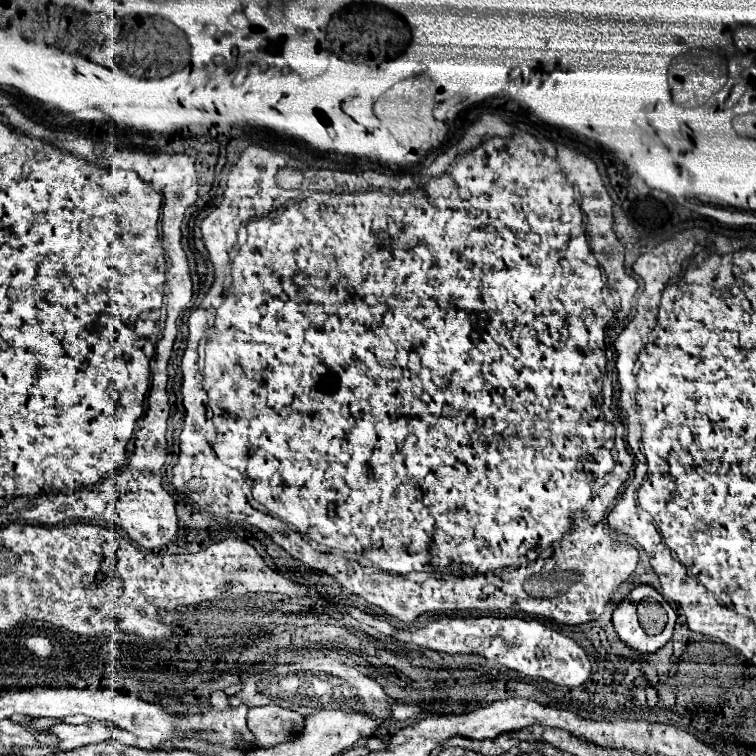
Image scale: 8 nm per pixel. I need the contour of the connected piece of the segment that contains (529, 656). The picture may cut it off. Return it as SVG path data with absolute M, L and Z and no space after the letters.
M480 616L480 618L440 618L422 628L408 632L408 640L420 648L448 654L482 654L524 676L540 676L560 686L580 686L590 676L590 658L572 638L536 622L516 616Z

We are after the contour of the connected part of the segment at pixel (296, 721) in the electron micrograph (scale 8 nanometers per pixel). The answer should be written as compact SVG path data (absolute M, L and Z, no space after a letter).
M276 704L252 706L252 708L248 708L248 728L254 734L254 742L250 742L250 744L252 746L272 746L272 744L290 740L292 734L294 734L294 730L302 728L302 720L304 718L300 714L296 714L292 710L286 710L286 708L280 708Z

